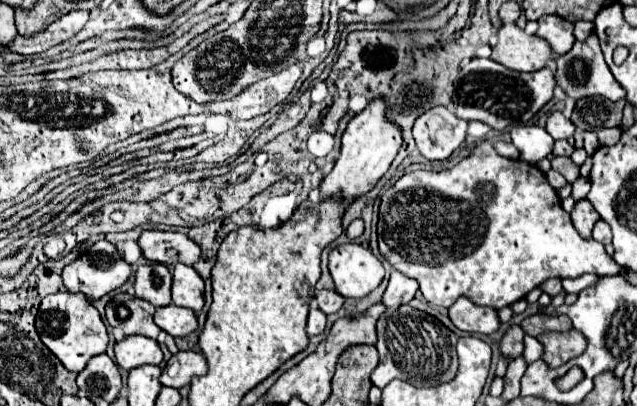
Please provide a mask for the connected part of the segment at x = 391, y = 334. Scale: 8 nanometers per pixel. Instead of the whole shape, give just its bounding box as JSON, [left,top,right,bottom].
[372,305,458,389]

